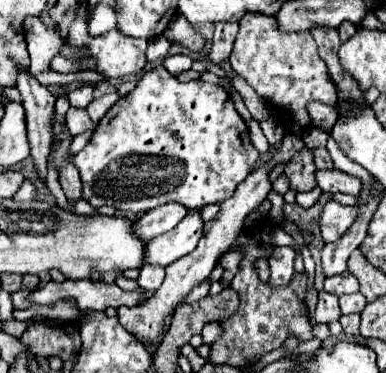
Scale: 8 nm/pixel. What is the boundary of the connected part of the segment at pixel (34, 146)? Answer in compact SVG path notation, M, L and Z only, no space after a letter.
M23 69L17 75L17 85L23 97L25 107L25 121L27 121L27 135L31 145L31 157L35 161L37 171L41 177L47 175L47 157L51 153L51 117L55 113L55 97L43 87L29 69Z

